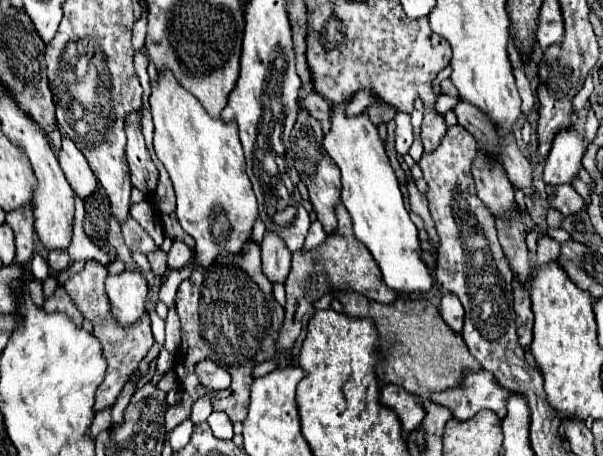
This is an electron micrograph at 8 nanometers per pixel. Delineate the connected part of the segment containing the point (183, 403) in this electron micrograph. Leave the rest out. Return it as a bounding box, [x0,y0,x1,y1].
[166,241,296,433]

